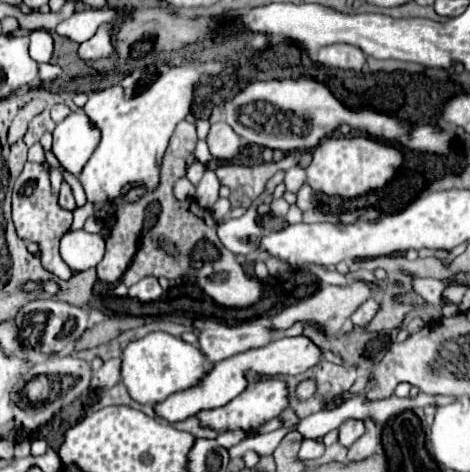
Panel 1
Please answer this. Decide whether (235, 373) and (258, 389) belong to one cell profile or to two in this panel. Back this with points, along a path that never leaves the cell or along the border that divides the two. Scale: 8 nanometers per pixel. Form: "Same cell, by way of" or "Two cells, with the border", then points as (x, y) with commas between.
Two cells, with the border (195, 417), (201, 409), (225, 406), (246, 389), (251, 377), (263, 375), (283, 377)

